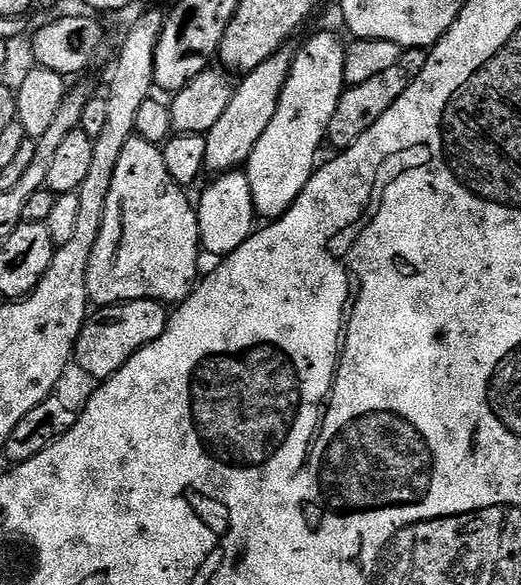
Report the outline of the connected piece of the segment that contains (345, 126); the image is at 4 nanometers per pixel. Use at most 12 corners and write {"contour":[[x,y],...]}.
{"contour":[[426,50],[348,86],[331,115],[334,150],[346,149],[391,111],[427,67]]}

